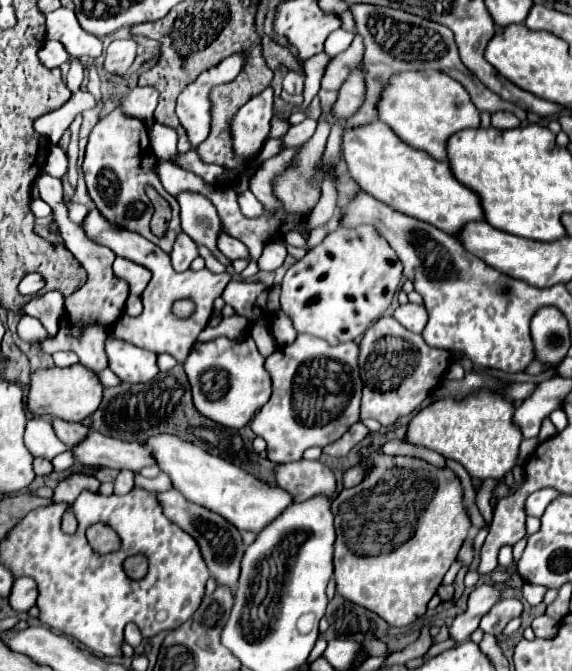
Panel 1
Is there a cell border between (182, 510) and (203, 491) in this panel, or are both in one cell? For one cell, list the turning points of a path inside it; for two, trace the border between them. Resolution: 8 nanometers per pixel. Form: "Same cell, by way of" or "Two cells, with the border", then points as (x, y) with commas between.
Two cells, with the border (173, 488), (179, 491), (188, 501), (203, 505), (210, 511), (218, 513), (218, 515), (227, 519), (241, 532)

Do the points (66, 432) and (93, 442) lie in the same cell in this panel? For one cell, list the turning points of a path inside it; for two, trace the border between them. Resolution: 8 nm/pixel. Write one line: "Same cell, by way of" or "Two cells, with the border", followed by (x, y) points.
Two cells, with the border (72, 450), (73, 444), (77, 444), (79, 440), (84, 439), (84, 437), (89, 433), (89, 430)

